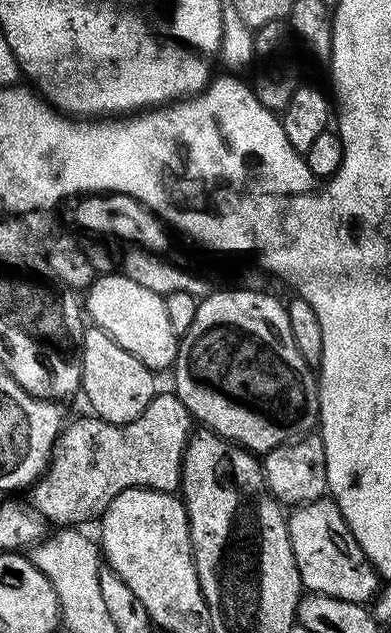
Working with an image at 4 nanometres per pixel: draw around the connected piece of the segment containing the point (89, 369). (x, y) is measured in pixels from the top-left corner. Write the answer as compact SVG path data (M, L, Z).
M95 327L85 328L82 340L78 346L80 359L79 388L84 389L84 397L93 414L101 417L103 421L109 421L115 425L125 425L142 411L150 403L150 399L156 396L154 387L153 370L148 369L130 351L118 347L109 333L104 333Z

